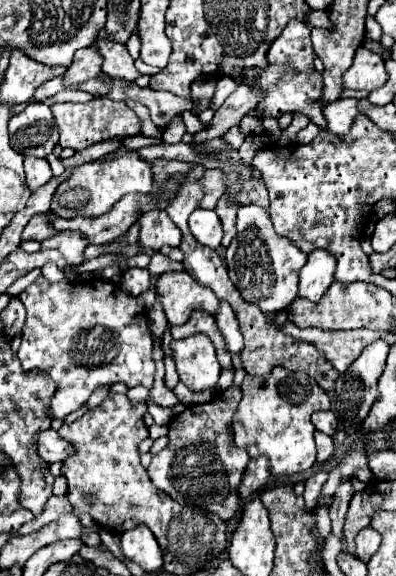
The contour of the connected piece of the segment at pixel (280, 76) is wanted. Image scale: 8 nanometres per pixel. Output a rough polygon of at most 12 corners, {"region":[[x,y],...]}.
{"region":[[289,20],[267,68],[239,84],[261,88],[259,118],[303,112],[325,126],[323,78],[309,26]]}

